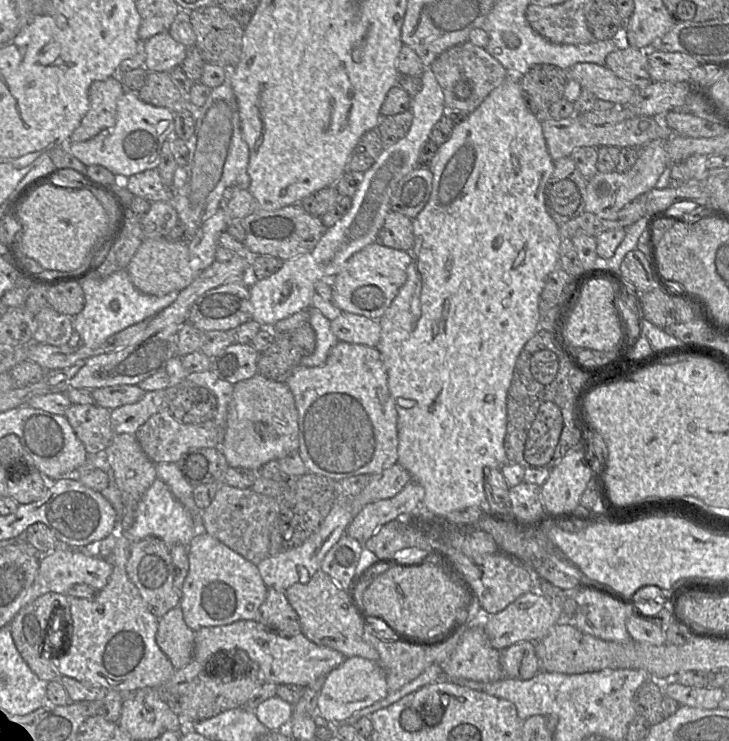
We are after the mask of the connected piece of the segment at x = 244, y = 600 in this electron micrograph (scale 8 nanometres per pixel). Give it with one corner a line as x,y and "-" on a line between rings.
199,531
190,541
187,556
189,568
180,590
179,607
186,625
192,631
239,620
257,621
257,611
267,595
267,587
257,565
204,531

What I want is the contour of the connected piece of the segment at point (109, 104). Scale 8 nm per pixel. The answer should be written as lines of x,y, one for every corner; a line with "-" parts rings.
118,73
106,79
93,81
88,89
89,110
73,131
69,142
86,141
116,122
116,109
124,86

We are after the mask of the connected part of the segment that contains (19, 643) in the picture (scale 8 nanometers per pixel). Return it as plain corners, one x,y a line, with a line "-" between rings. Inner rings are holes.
49,592
32,603
23,605
9,623
9,630
21,657
39,679
47,682
61,676
50,660
54,657
47,657
47,650
42,652
39,659
40,645
42,648
50,646
50,643
46,643
48,626
52,624
50,603
54,603
53,611
59,619
56,596
62,596
62,594

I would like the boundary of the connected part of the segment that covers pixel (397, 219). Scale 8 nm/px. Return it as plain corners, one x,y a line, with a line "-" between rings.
391,210
378,233
377,242
398,250
410,250
414,245
412,219

